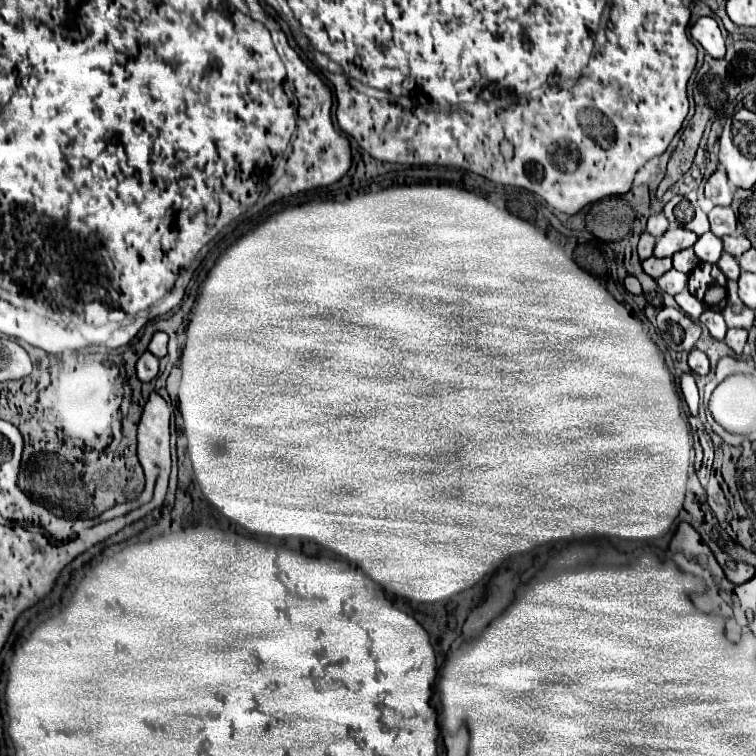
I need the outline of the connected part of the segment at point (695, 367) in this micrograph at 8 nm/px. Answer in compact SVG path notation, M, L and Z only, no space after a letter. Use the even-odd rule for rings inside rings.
M694 348L690 352L690 356L688 356L688 364L690 364L692 372L696 372L700 376L706 376L710 372L710 362L708 362L708 358L706 358L706 354L702 350Z

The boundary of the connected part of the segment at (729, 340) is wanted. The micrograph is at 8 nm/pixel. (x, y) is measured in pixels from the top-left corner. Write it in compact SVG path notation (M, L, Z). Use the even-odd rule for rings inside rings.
M732 328L732 330L726 332L724 342L726 342L726 344L740 356L740 354L742 354L742 348L744 348L744 344L746 344L746 338L748 338L748 332L746 332L746 330Z

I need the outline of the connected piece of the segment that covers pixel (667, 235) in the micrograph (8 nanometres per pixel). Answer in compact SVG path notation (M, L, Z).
M670 228L668 232L664 232L664 236L660 236L656 240L654 246L654 256L656 258L666 258L666 256L674 256L676 252L694 246L694 242L698 240L698 236L694 232L688 232L684 228Z

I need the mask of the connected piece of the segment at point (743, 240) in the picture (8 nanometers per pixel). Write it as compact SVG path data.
M724 236L722 242L724 242L724 250L736 258L750 248L750 240L746 236Z

